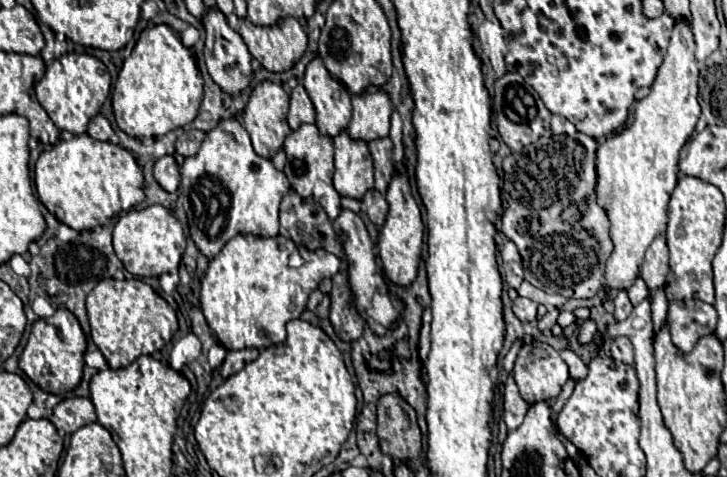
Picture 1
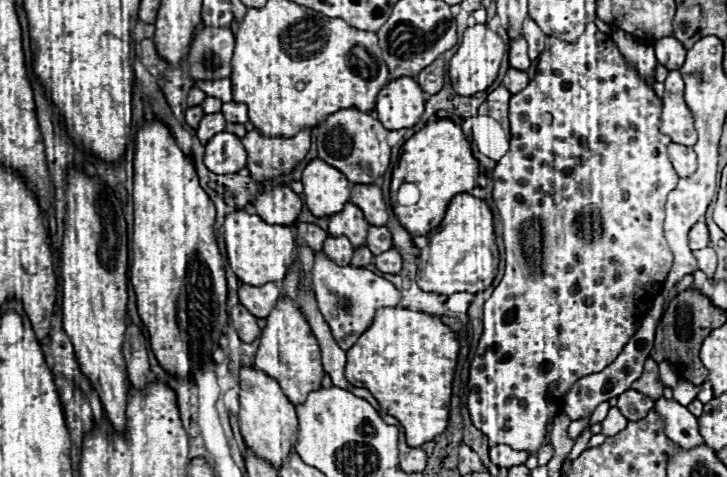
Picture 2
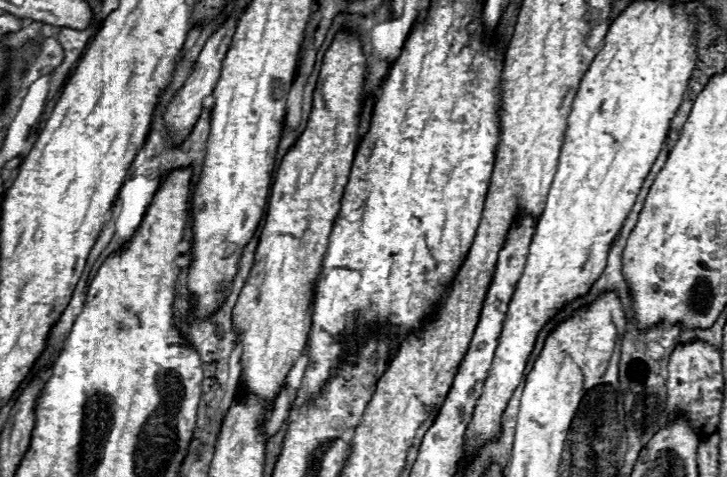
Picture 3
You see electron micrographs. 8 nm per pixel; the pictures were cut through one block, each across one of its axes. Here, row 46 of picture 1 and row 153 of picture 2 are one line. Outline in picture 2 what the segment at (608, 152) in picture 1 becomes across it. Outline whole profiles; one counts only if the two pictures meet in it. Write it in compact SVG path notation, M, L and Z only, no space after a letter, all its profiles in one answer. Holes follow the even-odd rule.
M670 142L668 156L670 156L670 162L674 164L678 176L690 176L696 172L696 154L690 146Z

